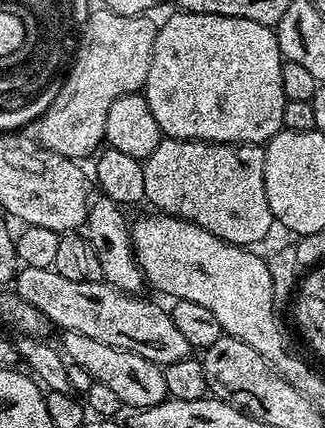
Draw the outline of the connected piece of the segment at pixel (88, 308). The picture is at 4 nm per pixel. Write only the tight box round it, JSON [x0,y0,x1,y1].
[16,266,192,367]

